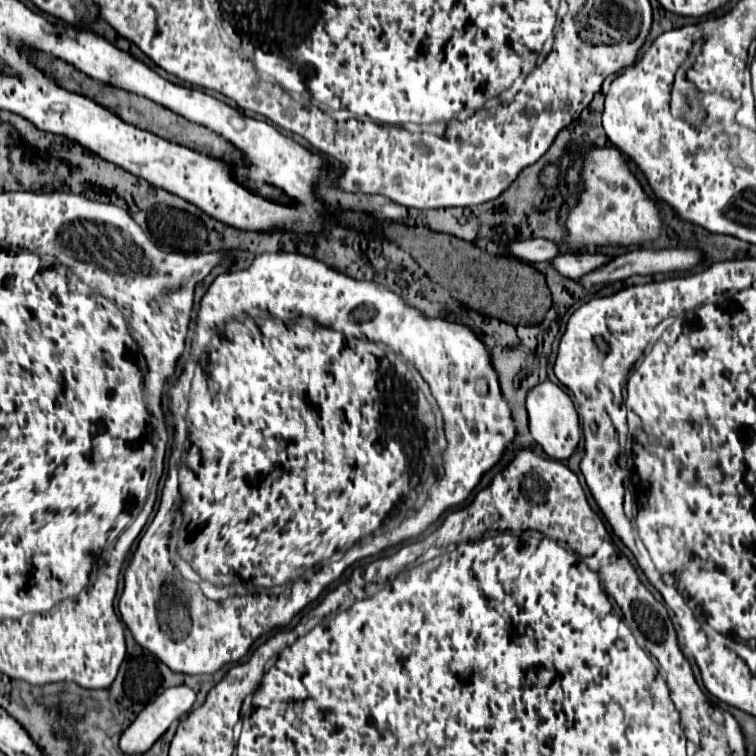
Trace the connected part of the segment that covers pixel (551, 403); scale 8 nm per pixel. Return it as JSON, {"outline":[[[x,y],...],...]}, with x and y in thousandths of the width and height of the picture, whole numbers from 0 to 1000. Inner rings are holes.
{"outline":[[[721,503],[697,521],[694,537],[697,537],[697,548],[700,548],[700,569],[702,569],[702,577],[708,579],[708,585],[721,595],[721,601],[726,606],[750,608],[758,601],[758,595],[763,593],[766,579],[769,579],[763,542],[758,537],[755,526],[737,508]]]}

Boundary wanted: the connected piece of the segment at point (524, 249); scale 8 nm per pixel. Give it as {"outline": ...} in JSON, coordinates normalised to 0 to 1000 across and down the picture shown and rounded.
{"outline":[[[716,315],[668,320],[668,325],[671,325],[673,336],[679,336],[694,347],[726,347],[731,339],[739,336],[739,328],[734,320],[716,317]]]}

